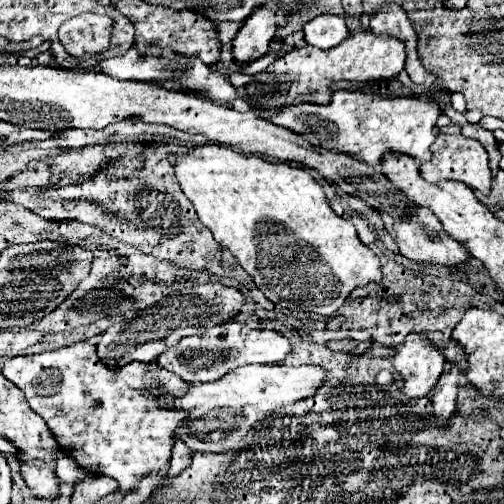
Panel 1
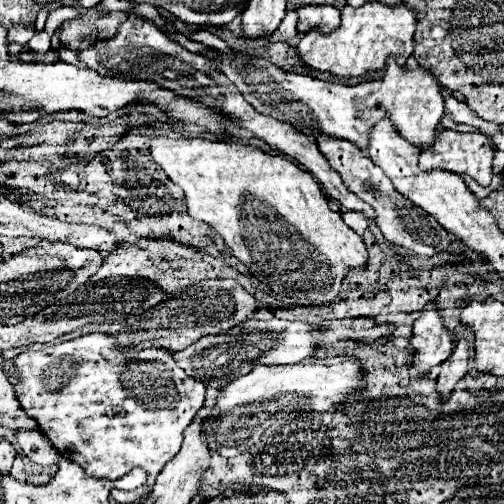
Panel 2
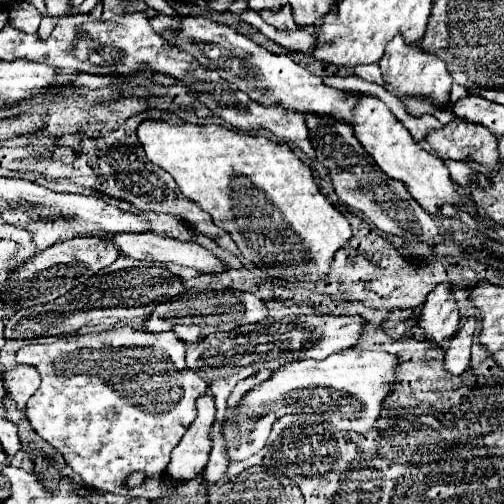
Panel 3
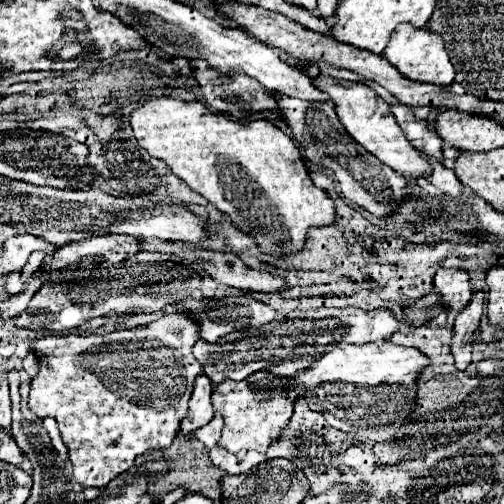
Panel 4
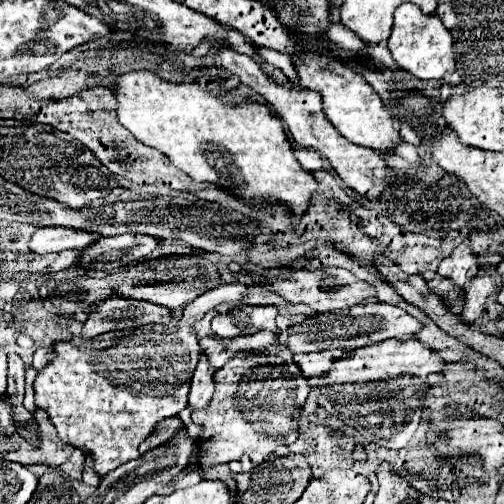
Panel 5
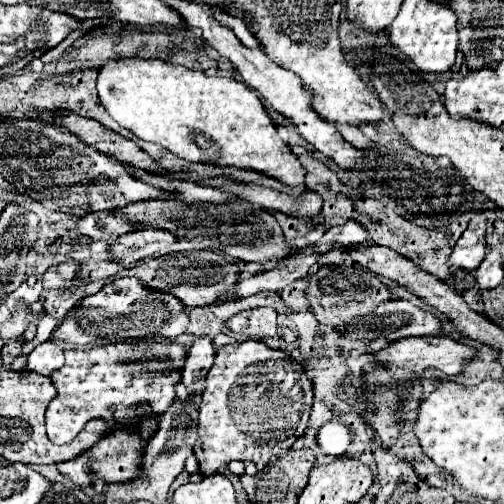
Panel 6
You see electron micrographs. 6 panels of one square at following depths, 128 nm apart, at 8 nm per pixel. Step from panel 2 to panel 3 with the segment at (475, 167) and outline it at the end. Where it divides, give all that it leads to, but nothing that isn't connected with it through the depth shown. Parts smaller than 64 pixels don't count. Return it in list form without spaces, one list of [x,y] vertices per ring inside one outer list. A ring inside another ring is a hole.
[[[460,120],[432,130],[426,142],[442,160],[460,160],[482,164],[488,172],[498,166],[498,140],[480,124],[464,124]]]

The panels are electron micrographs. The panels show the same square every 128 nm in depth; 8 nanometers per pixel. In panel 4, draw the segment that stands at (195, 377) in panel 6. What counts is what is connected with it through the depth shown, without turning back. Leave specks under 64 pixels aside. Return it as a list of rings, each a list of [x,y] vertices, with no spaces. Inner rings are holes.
[[[202,374],[196,378],[196,386],[190,398],[190,412],[182,424],[184,436],[194,436],[198,428],[202,428],[214,418],[214,406],[210,402],[210,396],[212,396],[212,382],[208,376]]]

